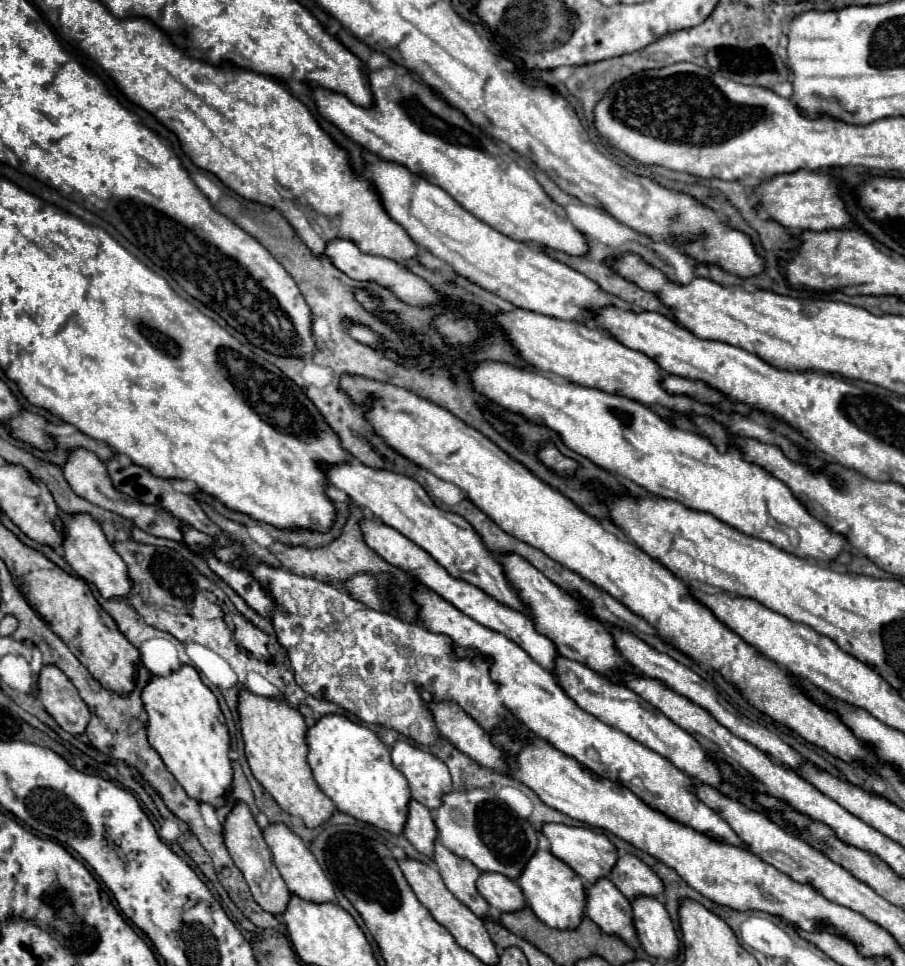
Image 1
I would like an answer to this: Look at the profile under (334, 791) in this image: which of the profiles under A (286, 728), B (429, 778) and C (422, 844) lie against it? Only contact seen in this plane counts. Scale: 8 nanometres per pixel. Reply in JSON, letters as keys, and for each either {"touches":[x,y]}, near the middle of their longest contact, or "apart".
{"A":{"touches":[313,774]},"B":{"touches":[401,773]},"C":{"touches":[407,816]}}

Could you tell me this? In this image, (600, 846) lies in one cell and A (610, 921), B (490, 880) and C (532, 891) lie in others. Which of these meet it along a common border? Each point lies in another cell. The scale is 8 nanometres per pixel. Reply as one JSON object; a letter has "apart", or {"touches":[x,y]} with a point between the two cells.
{"A":{"touches":[597,880]},"B":"apart","C":{"touches":[568,865]}}

